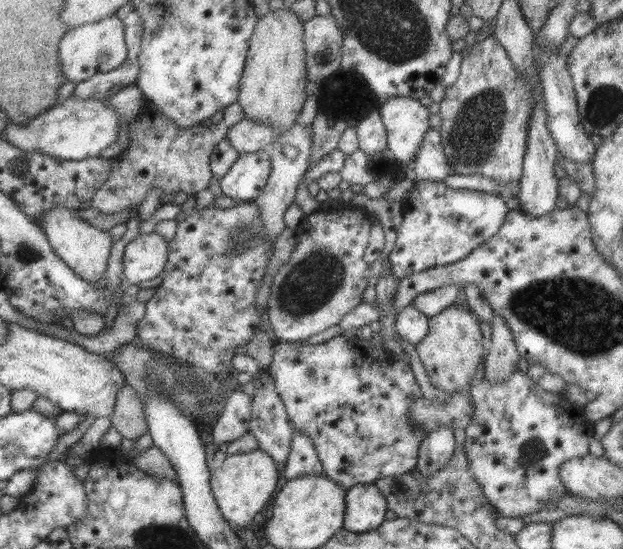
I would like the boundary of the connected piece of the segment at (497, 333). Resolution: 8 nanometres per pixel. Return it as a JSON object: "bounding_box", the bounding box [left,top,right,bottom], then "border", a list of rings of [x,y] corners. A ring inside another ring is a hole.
{"bounding_box":[481,315,519,381],"border":[[[494,315],[491,324],[492,346],[486,353],[483,363],[483,375],[481,381],[502,381],[513,371],[517,370],[519,355],[514,346],[512,332],[508,330],[506,322],[500,316]]]}

